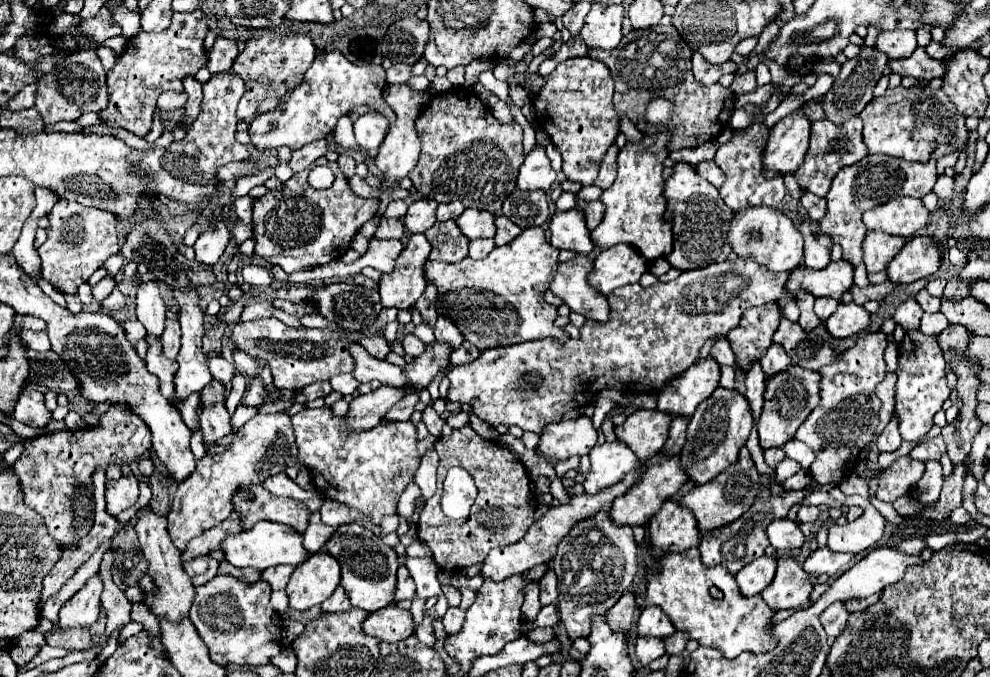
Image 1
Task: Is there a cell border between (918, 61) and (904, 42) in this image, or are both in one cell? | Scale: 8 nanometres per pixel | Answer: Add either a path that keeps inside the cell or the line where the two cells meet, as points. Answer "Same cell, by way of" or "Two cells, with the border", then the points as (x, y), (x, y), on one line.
Two cells, with the border (888, 61), (908, 58), (909, 56), (911, 56), (911, 54), (913, 54), (913, 52), (918, 47)

